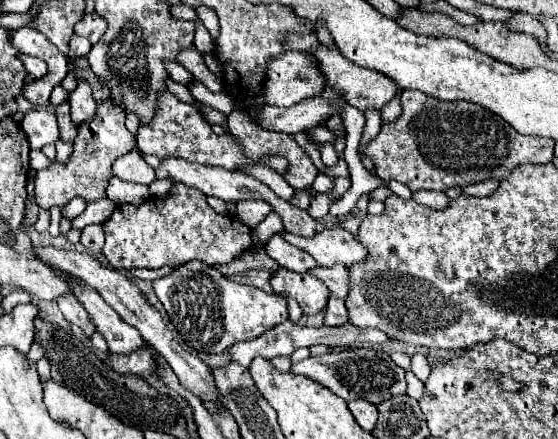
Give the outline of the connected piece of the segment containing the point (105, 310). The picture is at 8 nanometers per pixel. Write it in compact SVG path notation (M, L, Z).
M51 266L51 268L55 274L59 274L71 286L75 298L87 310L89 320L93 322L95 330L107 340L107 346L111 352L127 354L127 352L133 352L133 348L145 346L145 340L139 338L139 332L135 328L131 328L127 322L123 322L121 316L99 296L99 292L95 288L91 288L89 284L85 284L83 280L79 280L67 272L61 272L55 266Z

